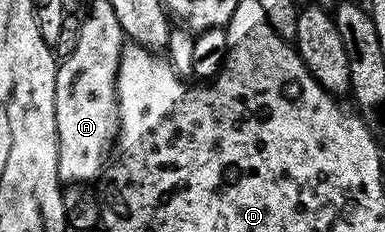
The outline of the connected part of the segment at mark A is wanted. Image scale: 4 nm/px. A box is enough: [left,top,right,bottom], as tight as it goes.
[55,18,127,185]

